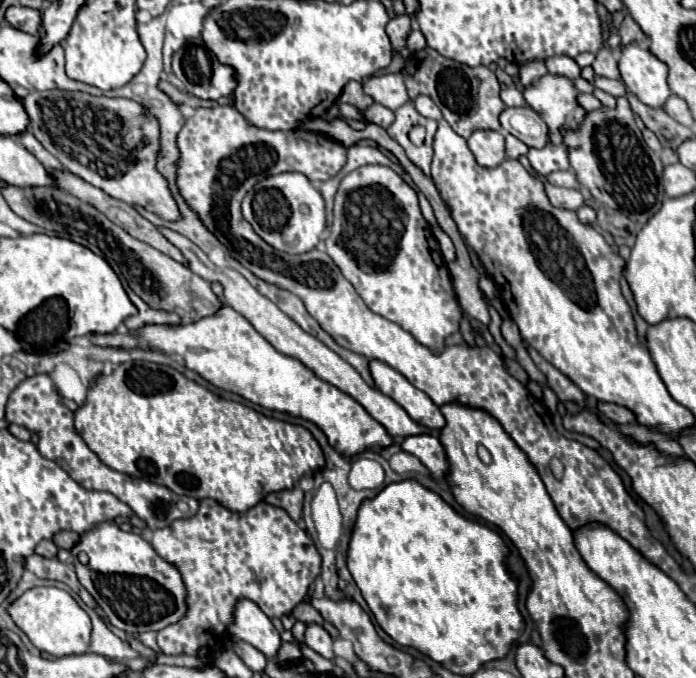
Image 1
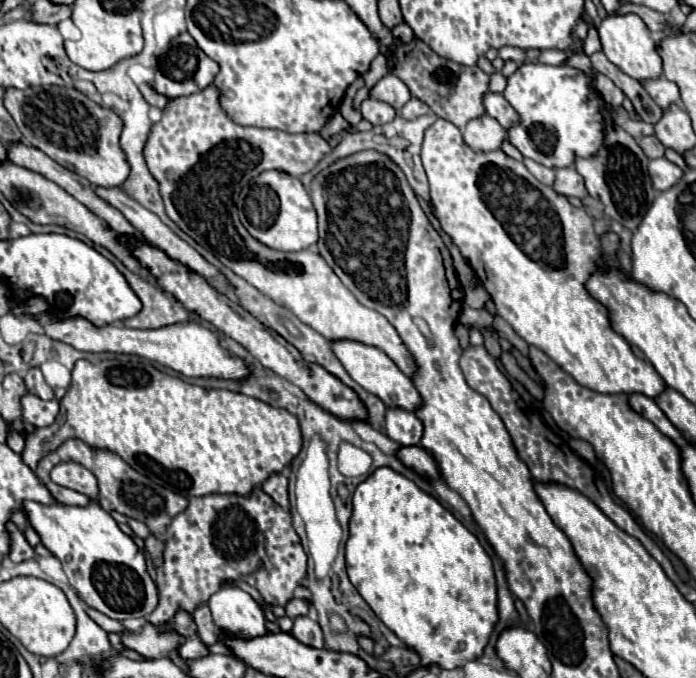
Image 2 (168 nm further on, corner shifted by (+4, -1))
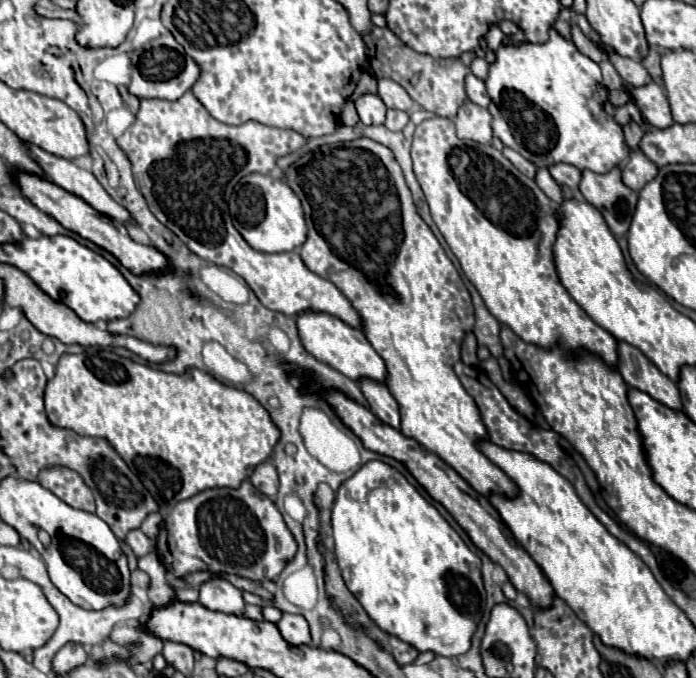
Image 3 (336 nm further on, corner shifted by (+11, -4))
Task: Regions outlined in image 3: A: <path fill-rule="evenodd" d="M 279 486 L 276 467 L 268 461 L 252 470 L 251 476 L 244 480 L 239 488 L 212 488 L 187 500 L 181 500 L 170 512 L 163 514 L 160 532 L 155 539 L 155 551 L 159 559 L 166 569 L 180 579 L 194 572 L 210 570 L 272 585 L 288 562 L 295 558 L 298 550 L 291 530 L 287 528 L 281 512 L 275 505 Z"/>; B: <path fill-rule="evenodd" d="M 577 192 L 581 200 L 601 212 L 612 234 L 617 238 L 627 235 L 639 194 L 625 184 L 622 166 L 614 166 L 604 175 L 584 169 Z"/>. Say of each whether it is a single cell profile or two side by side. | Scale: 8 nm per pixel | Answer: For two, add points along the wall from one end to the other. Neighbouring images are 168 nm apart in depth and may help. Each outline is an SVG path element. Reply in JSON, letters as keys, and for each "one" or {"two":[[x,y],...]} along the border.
{"A":{"two":[[248,478],[258,491],[274,499]]},"B":"one"}

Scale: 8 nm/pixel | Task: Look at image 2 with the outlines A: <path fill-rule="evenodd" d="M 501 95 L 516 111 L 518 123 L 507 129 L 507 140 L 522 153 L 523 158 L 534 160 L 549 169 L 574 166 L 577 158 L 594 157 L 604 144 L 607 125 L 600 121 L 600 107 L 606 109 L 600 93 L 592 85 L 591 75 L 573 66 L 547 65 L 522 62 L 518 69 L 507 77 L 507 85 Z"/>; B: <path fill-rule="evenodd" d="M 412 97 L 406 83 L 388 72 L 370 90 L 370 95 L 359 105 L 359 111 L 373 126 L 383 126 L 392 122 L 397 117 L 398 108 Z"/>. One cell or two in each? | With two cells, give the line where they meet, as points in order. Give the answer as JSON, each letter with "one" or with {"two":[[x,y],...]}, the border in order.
{"A":"one","B":{"two":[[368,96],[388,102],[397,109]]}}

